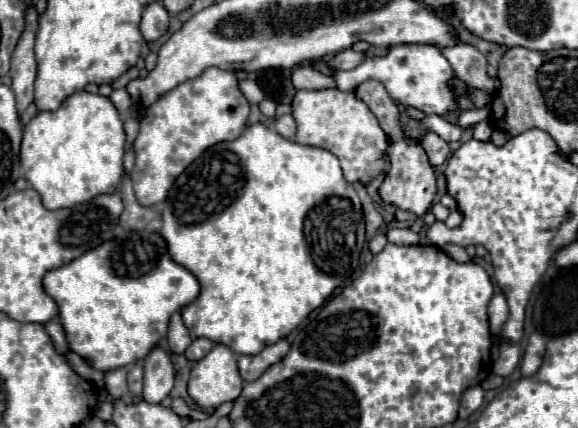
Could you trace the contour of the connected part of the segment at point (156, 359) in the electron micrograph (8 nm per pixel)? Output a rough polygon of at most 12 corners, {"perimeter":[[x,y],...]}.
{"perimeter":[[155,347],[143,361],[143,401],[161,403],[173,389],[169,355]]}

